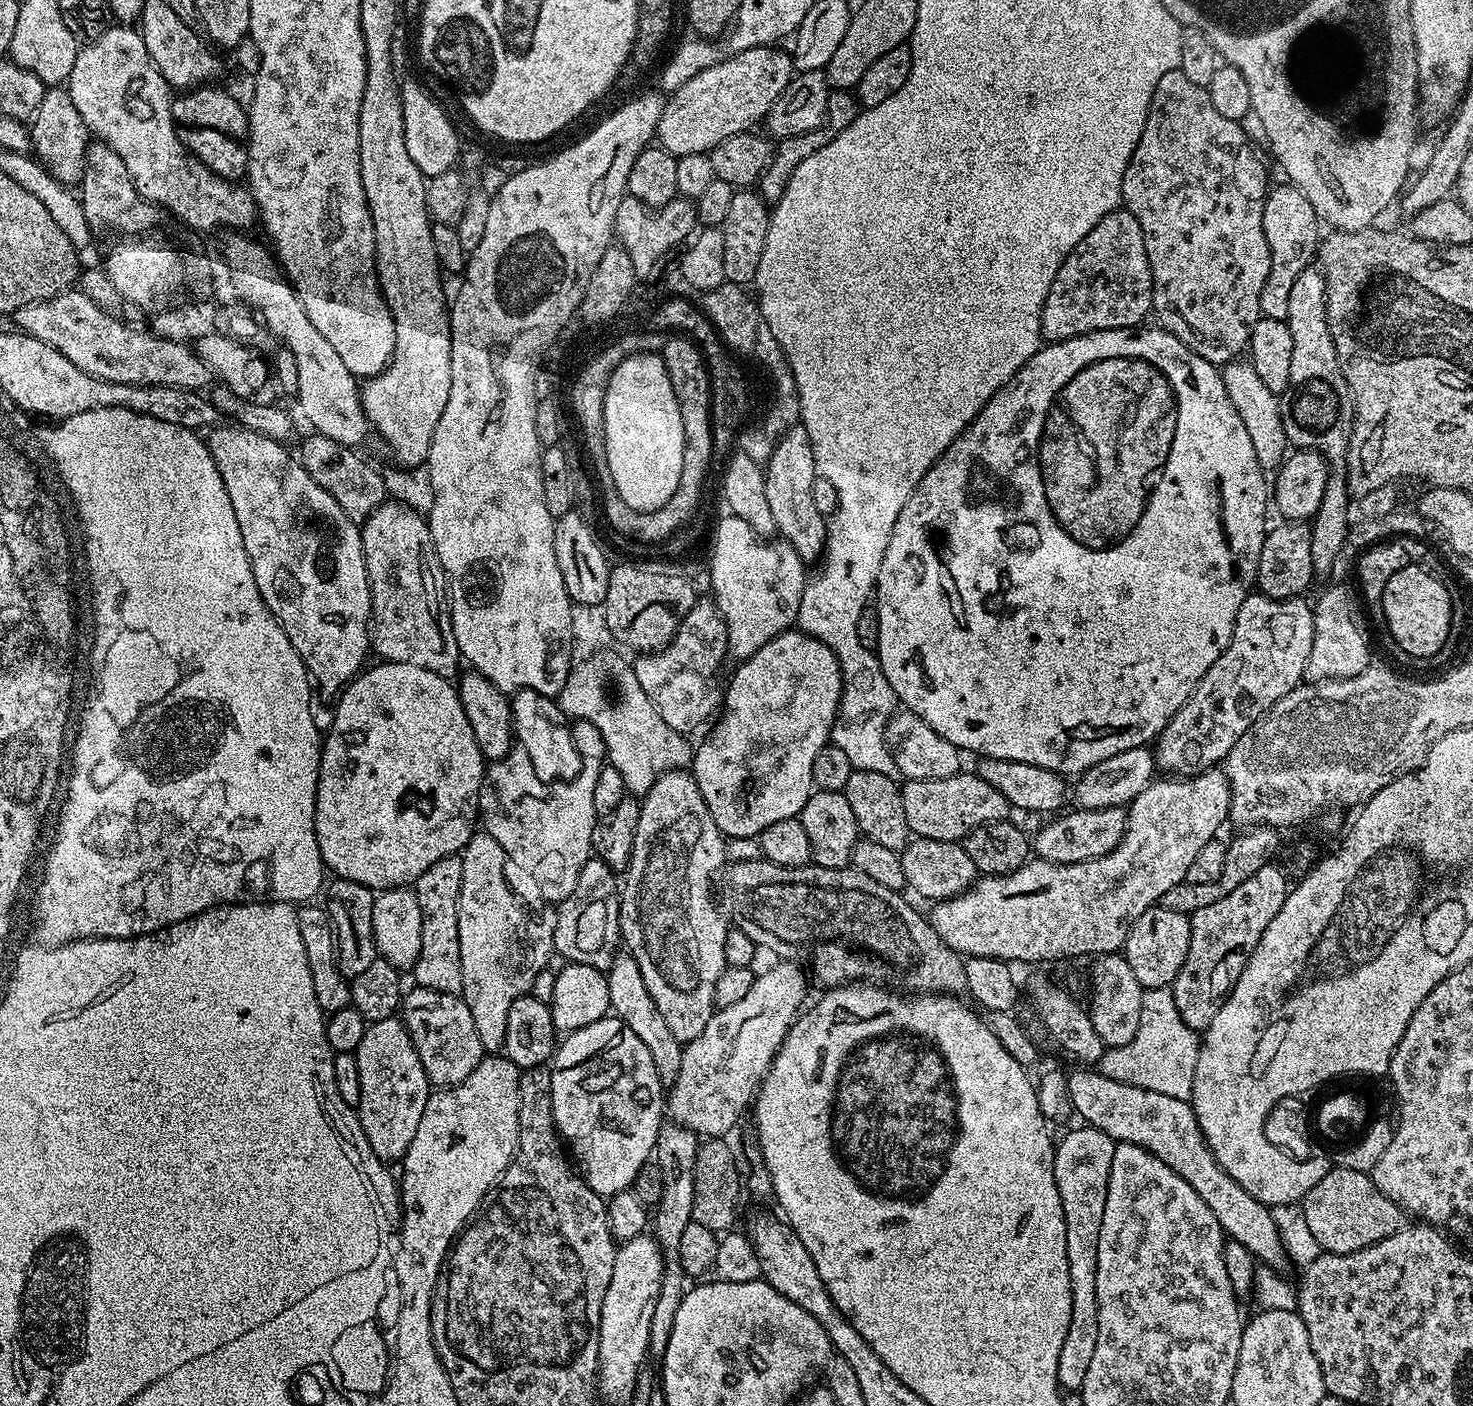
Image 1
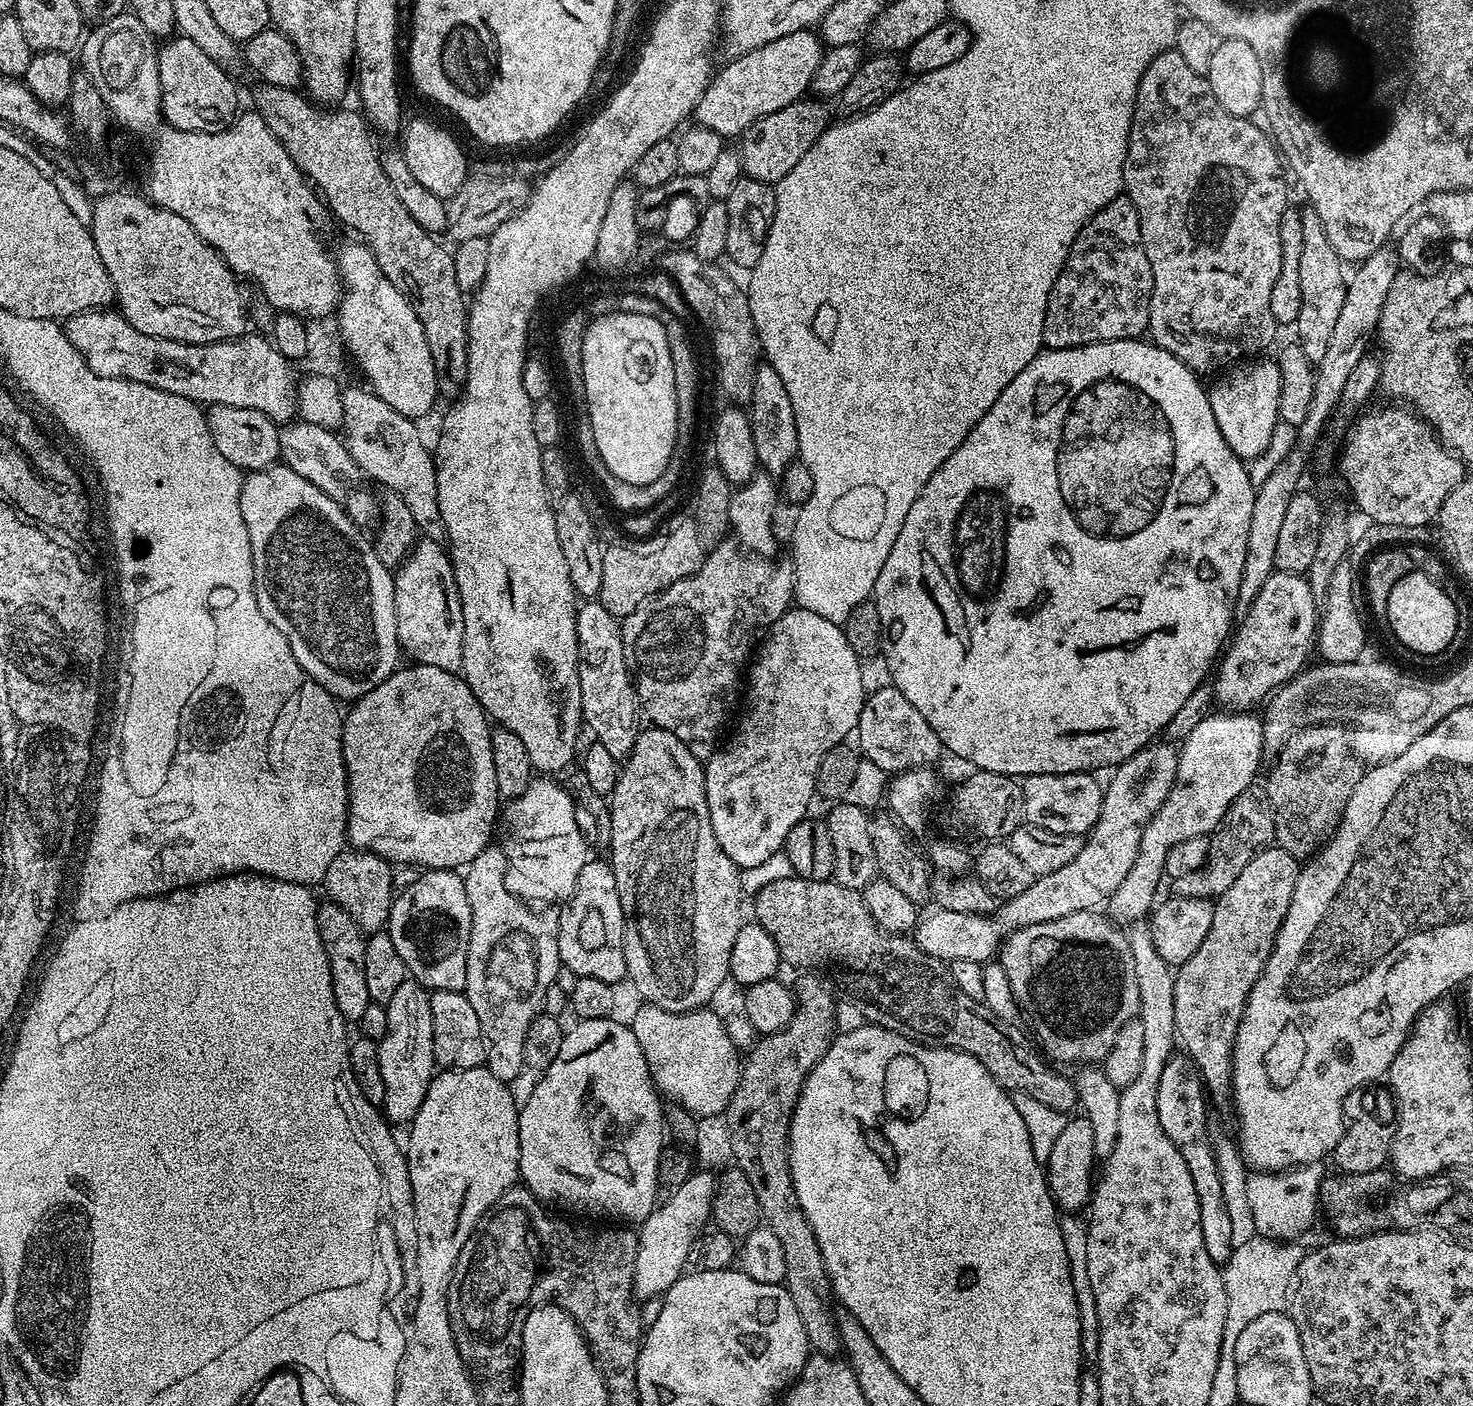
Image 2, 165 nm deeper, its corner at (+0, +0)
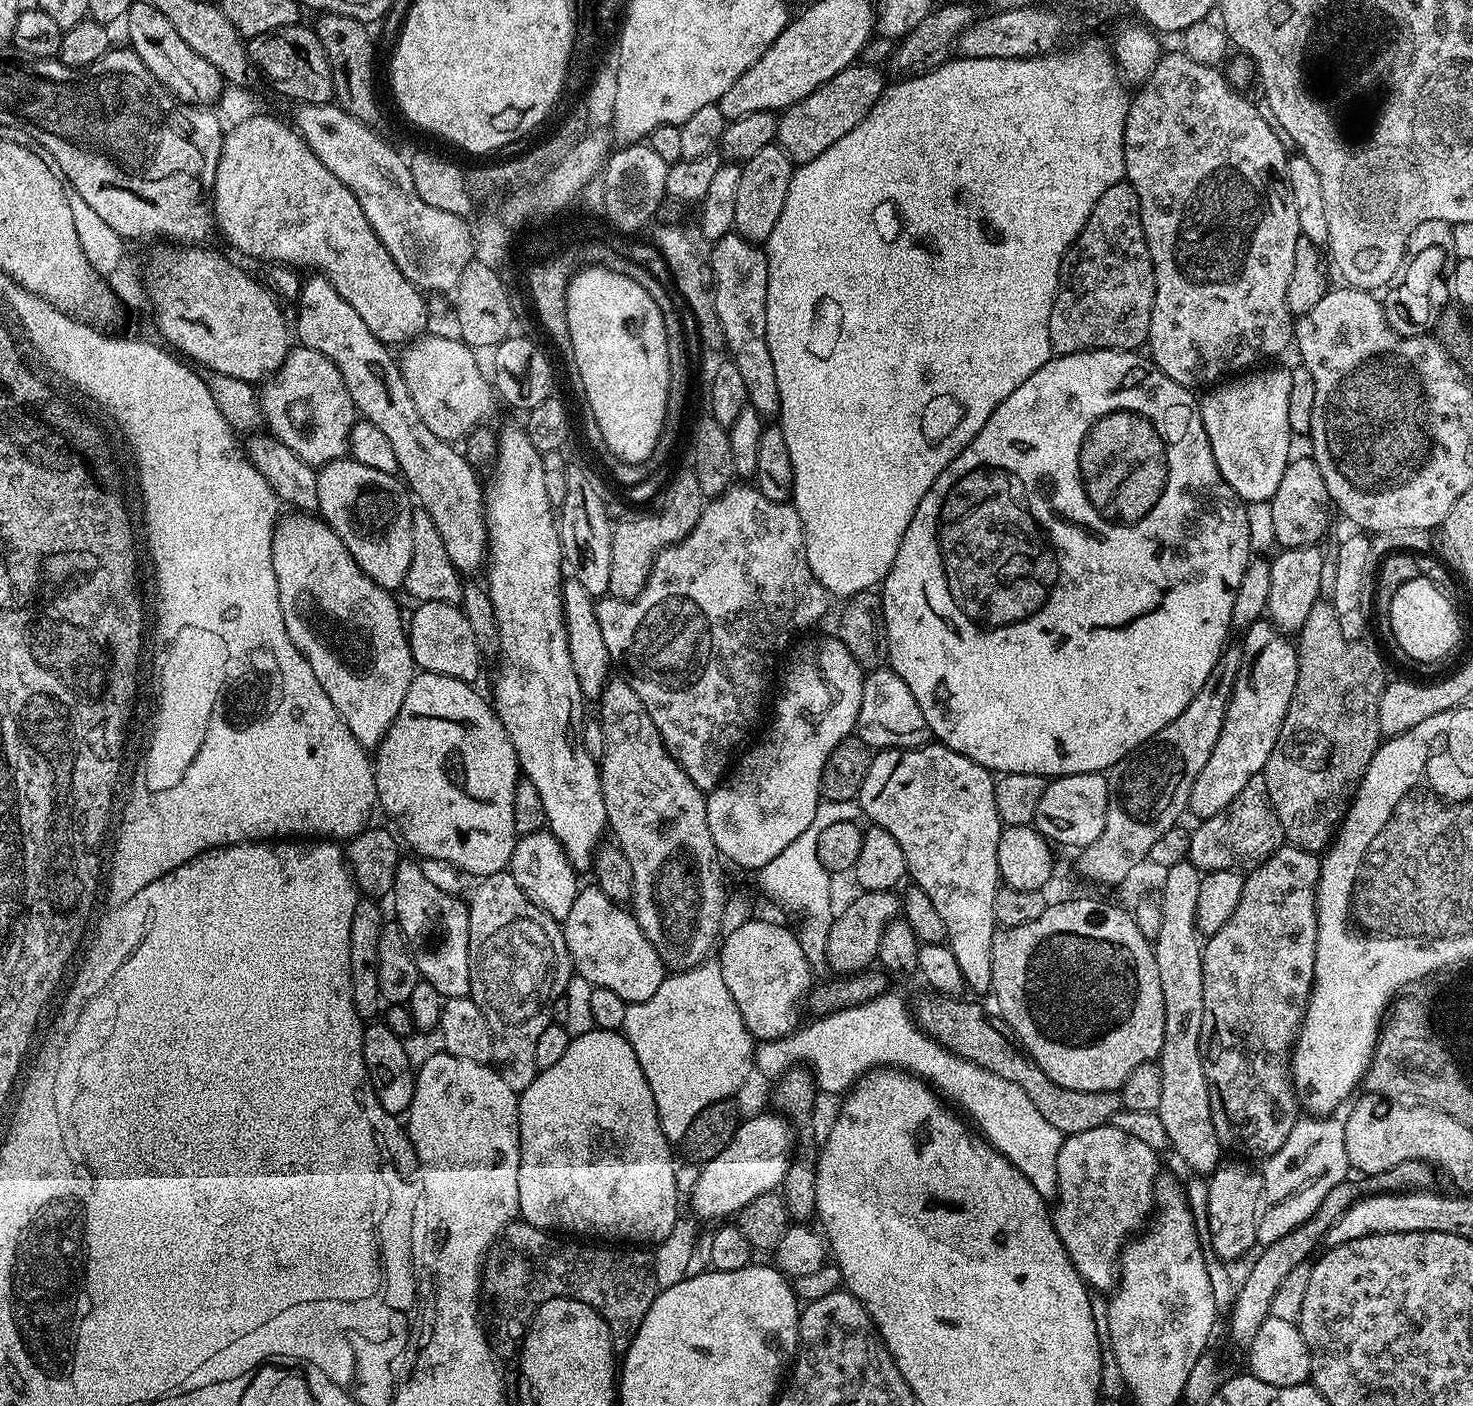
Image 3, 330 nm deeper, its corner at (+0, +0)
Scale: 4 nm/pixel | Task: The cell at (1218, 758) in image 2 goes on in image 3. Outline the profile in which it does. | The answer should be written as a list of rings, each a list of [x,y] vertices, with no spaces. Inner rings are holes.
[[[1256,620],[1243,636],[1240,669],[1224,712],[1222,730],[1214,742],[1214,750],[1210,750],[1210,758],[1206,758],[1206,766],[1202,766],[1188,795],[1187,811],[1193,812],[1197,821],[1208,820],[1226,810],[1226,806],[1238,798],[1246,782],[1263,773],[1270,750],[1274,750],[1274,742],[1278,742],[1278,734],[1298,682],[1295,643],[1271,620]]]

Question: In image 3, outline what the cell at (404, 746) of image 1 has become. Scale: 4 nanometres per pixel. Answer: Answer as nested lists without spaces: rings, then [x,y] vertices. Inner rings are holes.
[[[421,671],[413,675],[412,685],[408,688],[406,698],[393,718],[392,725],[388,728],[384,739],[380,741],[374,752],[374,771],[376,774],[376,799],[379,807],[384,807],[384,812],[390,819],[396,820],[400,827],[399,835],[404,835],[403,843],[417,852],[417,857],[424,860],[441,860],[447,864],[453,864],[461,873],[473,872],[476,878],[489,876],[490,873],[503,872],[512,863],[512,852],[516,849],[518,829],[516,827],[516,815],[514,814],[514,790],[517,780],[521,779],[520,763],[516,757],[514,746],[502,726],[502,722],[496,717],[496,709],[491,703],[488,704],[475,692],[473,685],[466,680],[459,680],[446,674],[434,674],[433,672]]]

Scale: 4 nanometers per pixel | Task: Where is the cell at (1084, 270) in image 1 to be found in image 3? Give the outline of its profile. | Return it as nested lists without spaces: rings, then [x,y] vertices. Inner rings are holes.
[[[1121,182],[1110,186],[1110,190],[1106,190],[1106,194],[1102,194],[1102,198],[1098,198],[1098,202],[1094,206],[1094,210],[1090,214],[1086,226],[1082,226],[1078,238],[1068,248],[1067,254],[1064,255],[1064,261],[1060,267],[1060,285],[1056,287],[1056,297],[1052,303],[1052,309],[1050,310],[1050,346],[1052,347],[1053,353],[1058,356],[1069,356],[1075,352],[1094,352],[1101,348],[1110,348],[1113,350],[1139,349],[1139,344],[1143,345],[1148,338],[1150,314],[1152,313],[1155,297],[1156,275],[1154,274],[1154,266],[1152,265],[1150,250],[1146,242],[1146,234],[1142,230],[1138,194],[1132,189],[1131,184]]]

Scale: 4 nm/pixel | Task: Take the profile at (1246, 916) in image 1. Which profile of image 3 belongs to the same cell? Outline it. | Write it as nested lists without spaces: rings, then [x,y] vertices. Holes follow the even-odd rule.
[[[1281,846],[1270,858],[1257,864],[1244,876],[1242,886],[1242,896],[1238,898],[1238,906],[1234,906],[1234,914],[1214,935],[1207,937],[1200,953],[1200,965],[1202,966],[1202,1030],[1200,1031],[1200,1061],[1204,1077],[1208,1083],[1208,1093],[1210,1094],[1210,1114],[1214,1122],[1214,1130],[1220,1139],[1221,1149],[1237,1152],[1240,1158],[1250,1158],[1246,1156],[1260,1156],[1267,1158],[1273,1156],[1290,1138],[1290,1130],[1294,1130],[1302,1108],[1298,1103],[1296,1089],[1292,1087],[1291,1075],[1284,1074],[1280,1080],[1280,1112],[1276,1109],[1276,1104],[1272,1101],[1272,1096],[1268,1093],[1268,1084],[1264,1081],[1264,1063],[1268,1060],[1268,1051],[1272,1048],[1272,1043],[1280,1036],[1280,1056],[1284,1062],[1292,1059],[1292,1045],[1296,1043],[1296,1036],[1300,1032],[1300,1026],[1304,1023],[1304,1008],[1308,1005],[1308,996],[1312,993],[1312,978],[1314,976],[1314,954],[1316,953],[1316,935],[1318,926],[1316,925],[1316,887],[1320,877],[1321,857],[1315,852],[1307,852],[1301,848],[1291,846]]]

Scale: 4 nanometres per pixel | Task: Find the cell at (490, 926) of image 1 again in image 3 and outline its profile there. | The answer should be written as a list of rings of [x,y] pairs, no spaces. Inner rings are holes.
[[[505,870],[503,872],[490,873],[489,876],[483,877],[477,884],[480,885],[473,890],[472,900],[469,899],[467,901],[468,925],[470,926],[470,950],[468,951],[470,990],[468,991],[468,995],[480,1007],[482,1014],[486,1014],[486,1026],[490,1026],[490,1034],[492,1035],[491,1063],[494,1065],[496,1071],[500,1073],[500,1077],[506,1082],[506,1086],[510,1086],[519,1094],[526,1090],[526,1086],[530,1086],[530,1082],[534,1082],[538,1071],[534,1062],[534,1049],[538,1042],[538,1034],[542,1034],[542,1030],[546,1025],[553,1023],[553,1007],[561,999],[560,991],[567,986],[568,979],[573,979],[574,969],[570,954],[566,950],[563,927],[550,914],[538,910],[538,906],[534,906],[534,902],[530,902],[530,898],[526,898],[526,894],[522,894],[518,882],[514,882],[511,871]]]

